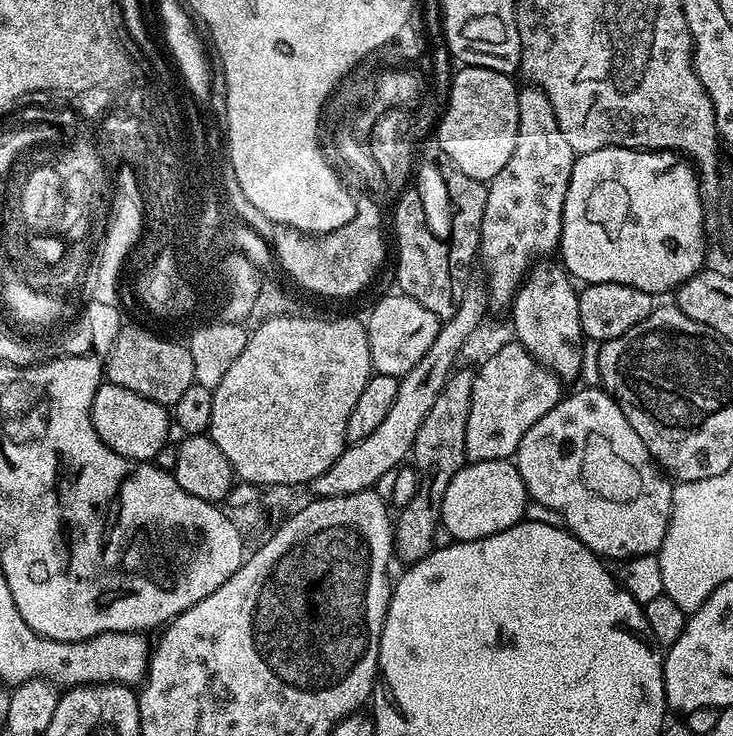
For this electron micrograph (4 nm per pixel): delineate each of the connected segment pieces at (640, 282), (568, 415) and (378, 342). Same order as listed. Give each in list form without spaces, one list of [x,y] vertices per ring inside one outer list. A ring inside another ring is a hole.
[[[603,148],[577,155],[566,202],[562,206],[562,234],[558,256],[565,272],[584,284],[618,282],[646,290],[654,298],[659,292],[675,293],[706,264],[704,207],[700,181],[693,165],[674,152],[645,152],[638,148]]]
[[[584,386],[580,390],[581,392],[572,392],[569,396],[567,393],[556,403],[554,410],[550,410],[550,414],[542,414],[542,418],[538,418],[538,422],[534,422],[534,426],[530,426],[530,430],[526,430],[526,434],[522,438],[514,457],[515,466],[522,474],[524,489],[528,491],[529,497],[535,503],[537,500],[542,507],[549,508],[552,512],[557,512],[564,519],[561,520],[563,527],[567,528],[572,535],[577,536],[589,550],[595,552],[601,558],[607,558],[609,561],[615,562],[617,560],[628,560],[631,556],[651,556],[659,553],[672,517],[673,481],[665,475],[660,465],[648,453],[642,438],[638,438],[634,426],[630,426],[630,422],[626,422],[626,414],[622,414],[616,397],[608,395],[603,387],[600,386]]]
[[[403,294],[384,296],[372,308],[372,313],[366,319],[368,341],[370,342],[370,358],[372,367],[379,375],[395,376],[406,375],[426,355],[426,350],[434,346],[434,338],[438,338],[442,321],[426,306],[414,302],[414,298]]]

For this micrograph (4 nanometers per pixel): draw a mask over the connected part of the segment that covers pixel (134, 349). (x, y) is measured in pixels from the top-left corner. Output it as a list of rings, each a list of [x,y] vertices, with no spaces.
[[[125,323],[121,327],[118,338],[114,338],[114,346],[110,346],[107,356],[103,357],[104,375],[107,383],[126,386],[126,390],[134,390],[134,394],[142,394],[142,398],[150,398],[165,406],[175,406],[182,393],[194,383],[194,358],[190,358],[187,343],[167,340],[164,336],[155,336],[148,328],[139,328],[136,324]]]

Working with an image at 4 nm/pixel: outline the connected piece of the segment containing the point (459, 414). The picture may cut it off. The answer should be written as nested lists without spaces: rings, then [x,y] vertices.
[[[457,367],[442,386],[438,398],[434,398],[434,406],[430,406],[430,414],[426,414],[422,427],[418,429],[418,438],[414,438],[410,460],[420,475],[419,490],[407,506],[399,509],[400,517],[397,515],[394,520],[394,552],[399,559],[400,556],[404,559],[405,565],[415,564],[432,551],[436,528],[438,532],[441,527],[440,511],[446,486],[450,486],[450,478],[454,478],[466,463],[466,426],[475,377],[471,367]]]

